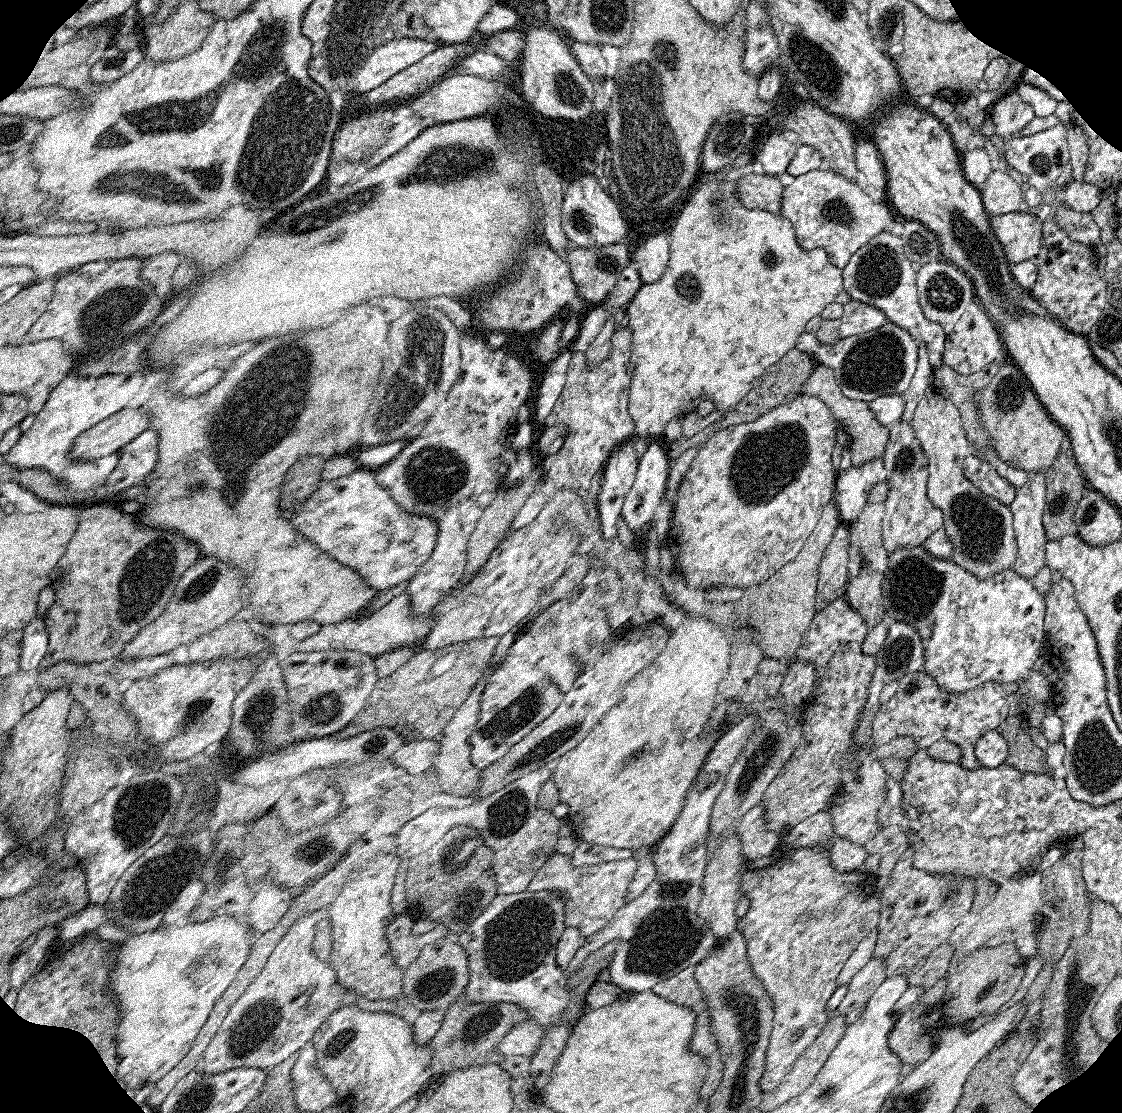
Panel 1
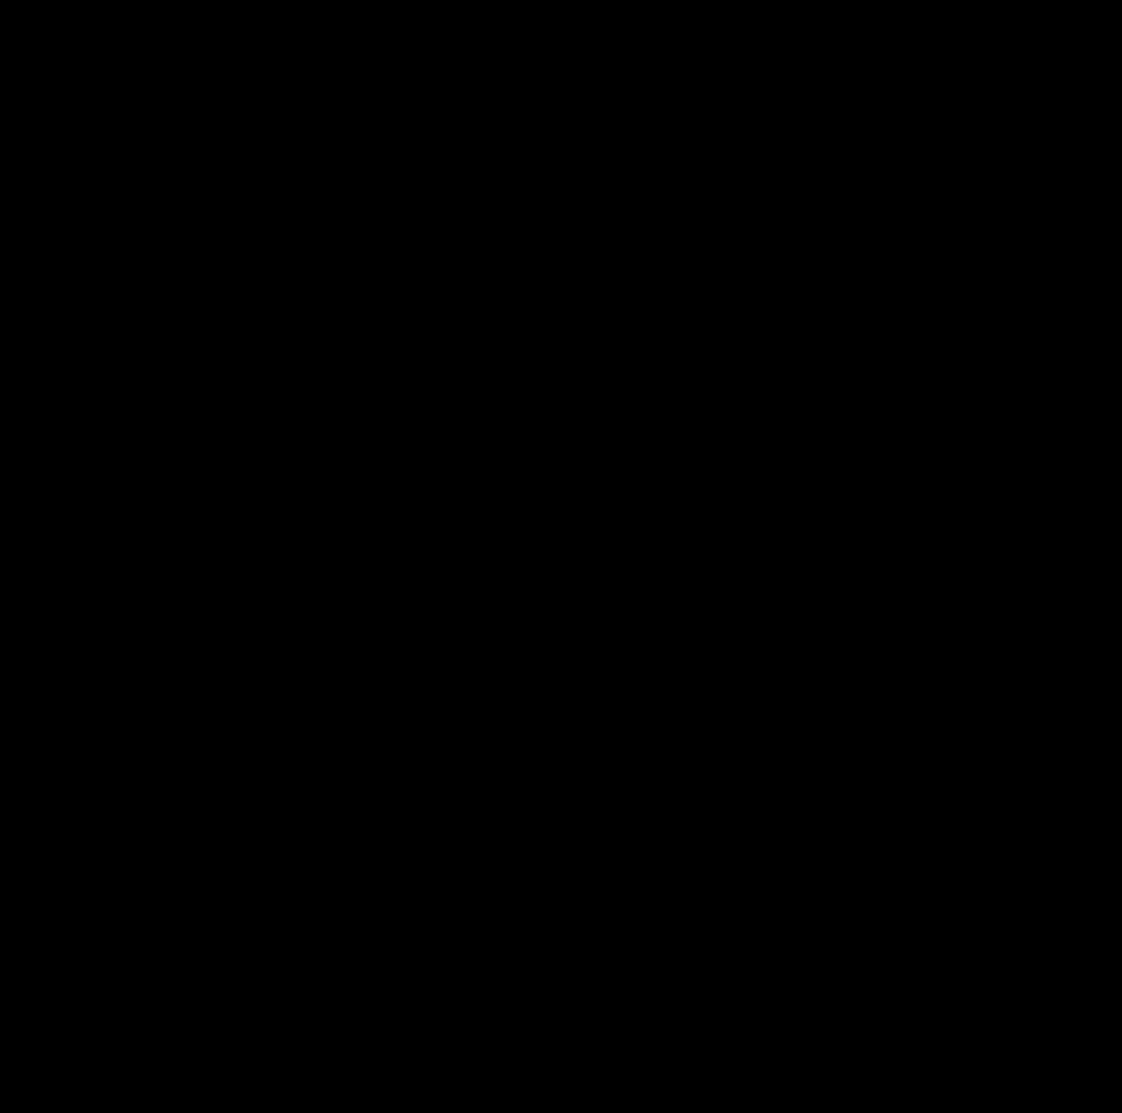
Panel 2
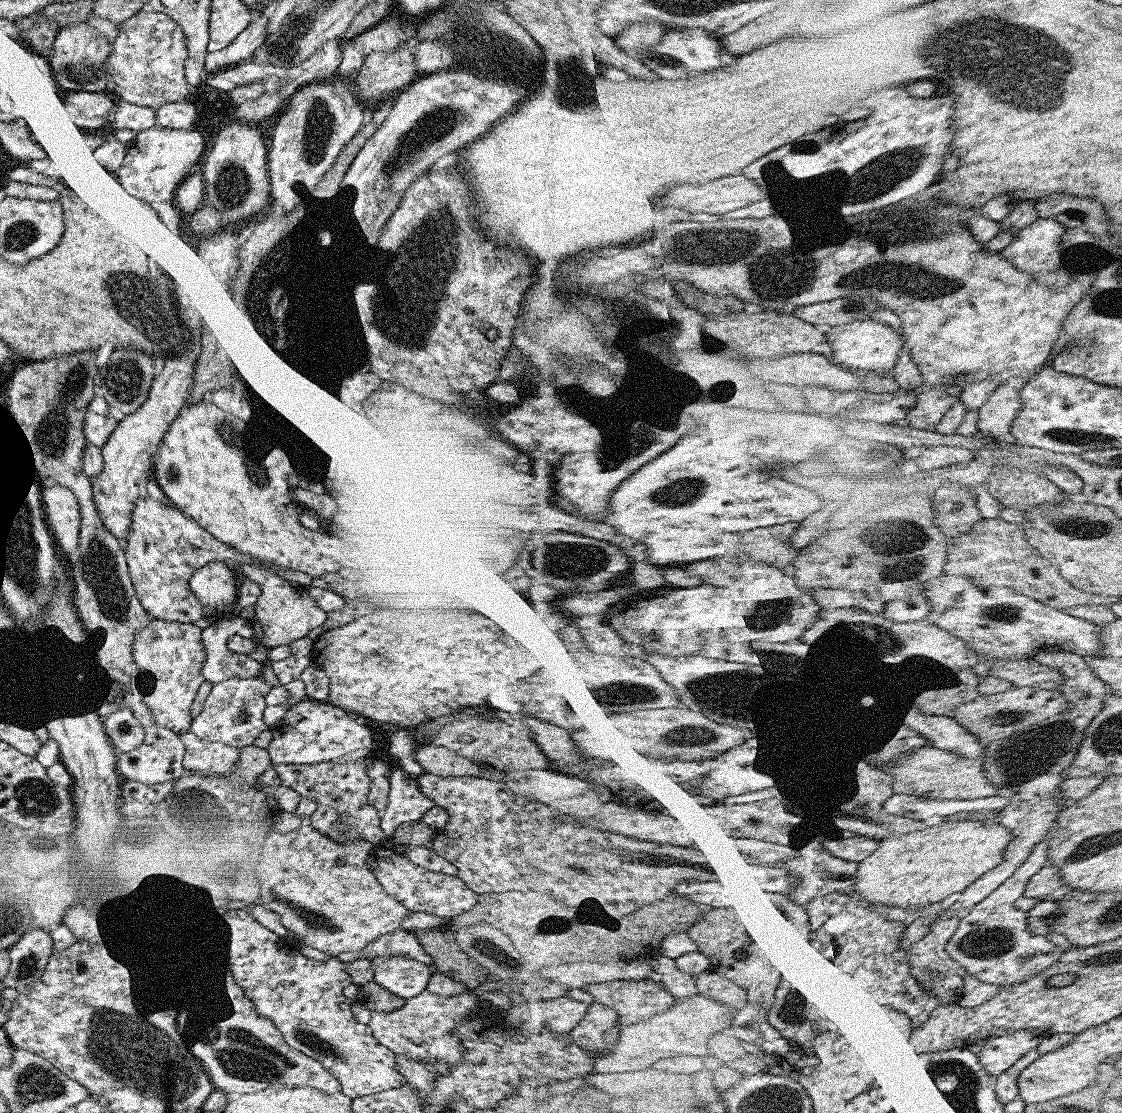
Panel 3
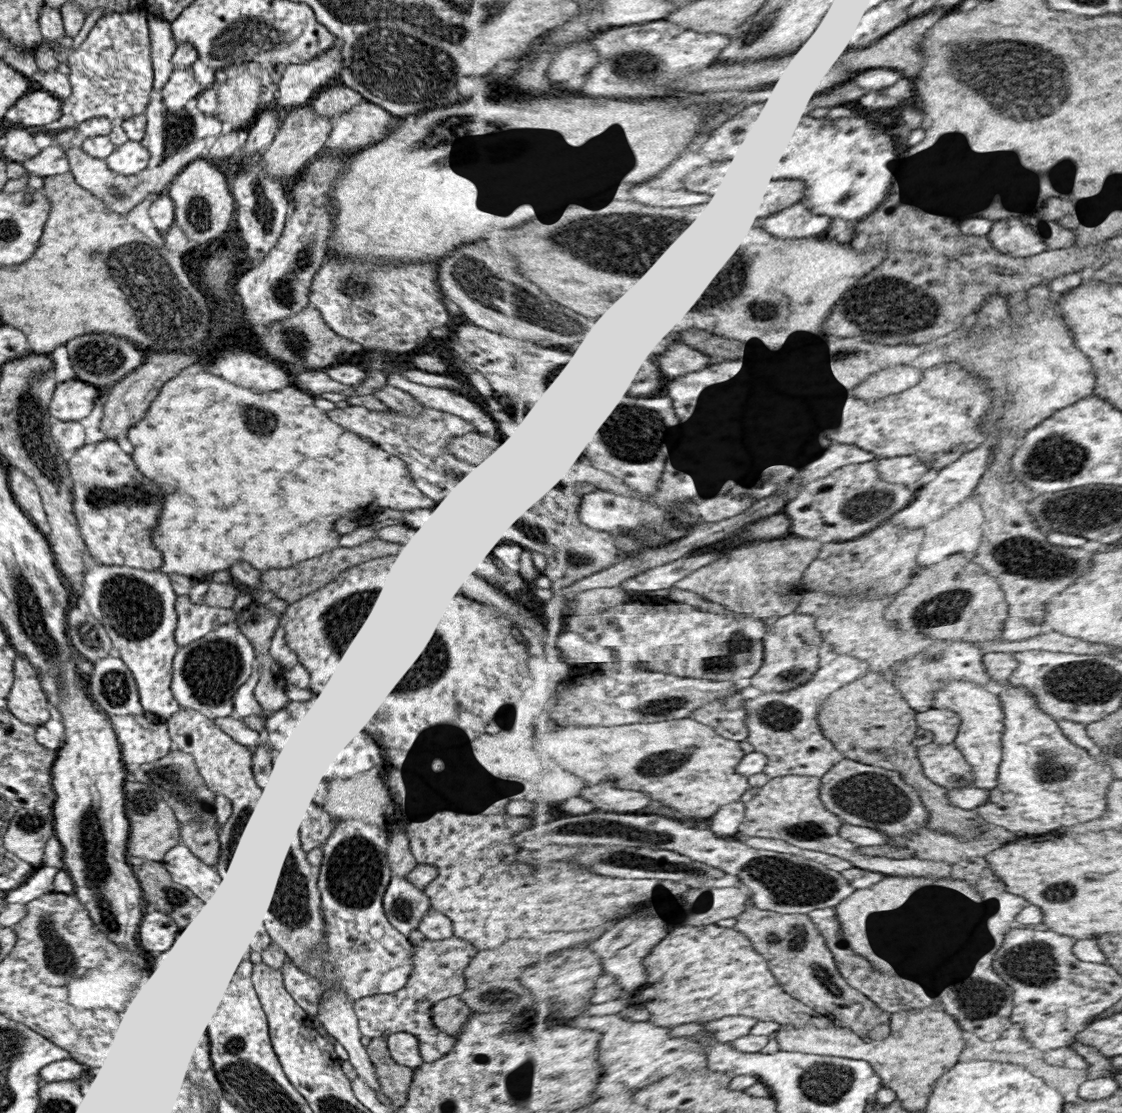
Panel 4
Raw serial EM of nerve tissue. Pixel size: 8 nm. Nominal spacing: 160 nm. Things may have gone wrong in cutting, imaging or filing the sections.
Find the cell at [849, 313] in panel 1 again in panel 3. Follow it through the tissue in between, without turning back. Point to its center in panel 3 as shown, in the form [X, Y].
[219, 665]

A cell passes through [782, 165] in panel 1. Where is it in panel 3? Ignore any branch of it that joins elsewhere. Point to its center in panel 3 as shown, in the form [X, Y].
[98, 424]

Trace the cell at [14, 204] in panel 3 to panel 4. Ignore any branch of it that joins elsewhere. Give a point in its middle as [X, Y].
[12, 229]

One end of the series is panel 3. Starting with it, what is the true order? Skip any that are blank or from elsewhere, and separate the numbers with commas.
3, 4, 1

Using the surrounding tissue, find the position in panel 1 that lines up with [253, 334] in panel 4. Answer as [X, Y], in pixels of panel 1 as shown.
[612, 221]

